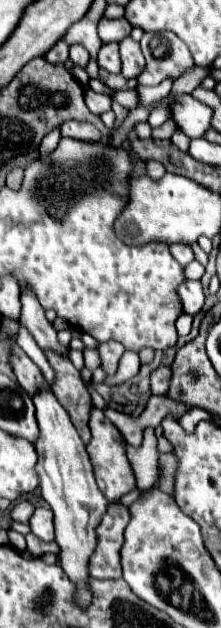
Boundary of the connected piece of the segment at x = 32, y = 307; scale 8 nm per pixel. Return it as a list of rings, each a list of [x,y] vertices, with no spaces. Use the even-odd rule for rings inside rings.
[[[29,286],[21,288],[21,316],[19,316],[19,324],[29,330],[29,334],[35,338],[35,342],[41,348],[53,348],[53,350],[57,350],[61,354],[69,352],[65,346],[61,346],[57,342],[57,332],[51,326],[51,322],[45,318],[43,308],[41,308],[35,292],[31,292]]]

